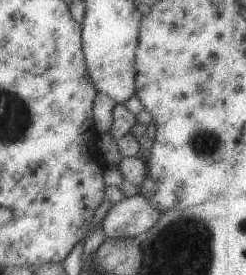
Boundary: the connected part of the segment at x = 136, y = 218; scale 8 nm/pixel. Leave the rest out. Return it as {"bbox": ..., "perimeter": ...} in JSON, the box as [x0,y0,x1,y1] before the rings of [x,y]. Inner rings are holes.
{"bbox":[102,194,161,238],"perimeter":[[[135,194],[113,204],[102,219],[107,238],[137,238],[161,217],[160,207],[145,194]]]}

